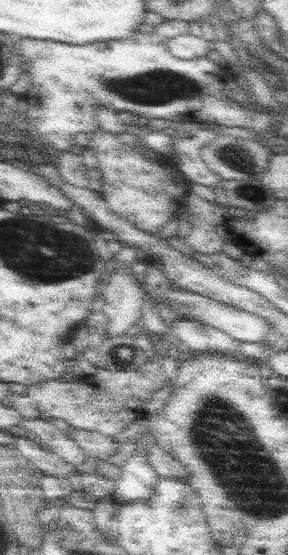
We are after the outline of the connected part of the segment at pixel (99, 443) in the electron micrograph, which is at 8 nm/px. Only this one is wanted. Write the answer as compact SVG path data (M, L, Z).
M71 427L68 434L88 457L107 460L115 454L120 454L116 439L102 432Z

